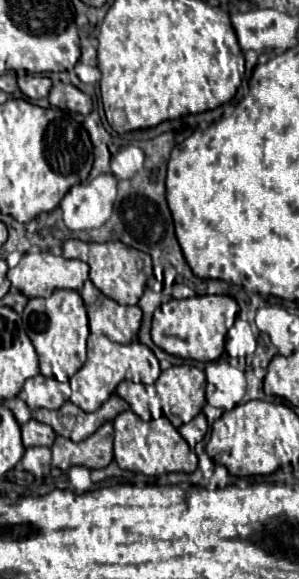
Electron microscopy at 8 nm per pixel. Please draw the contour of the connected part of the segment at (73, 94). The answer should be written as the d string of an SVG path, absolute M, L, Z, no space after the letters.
M54 81L48 101L51 106L82 115L88 115L92 111L90 97L74 85L64 84L62 81Z

